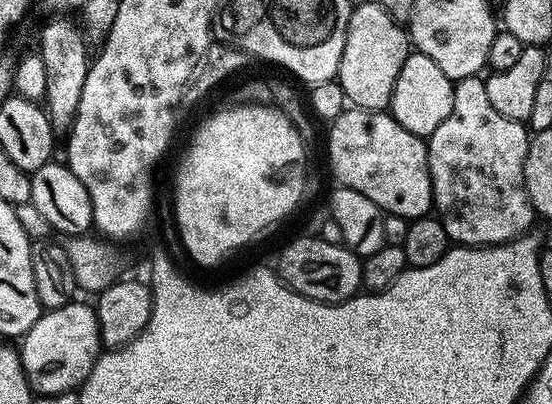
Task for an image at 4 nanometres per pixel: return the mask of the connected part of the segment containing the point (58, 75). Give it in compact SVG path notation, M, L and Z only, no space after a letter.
M54 16L41 31L39 37L38 54L45 64L46 100L45 110L48 114L51 130L56 136L64 136L70 132L75 120L77 106L81 101L81 92L84 89L85 77L88 76L91 55L85 41L82 28L72 18Z

